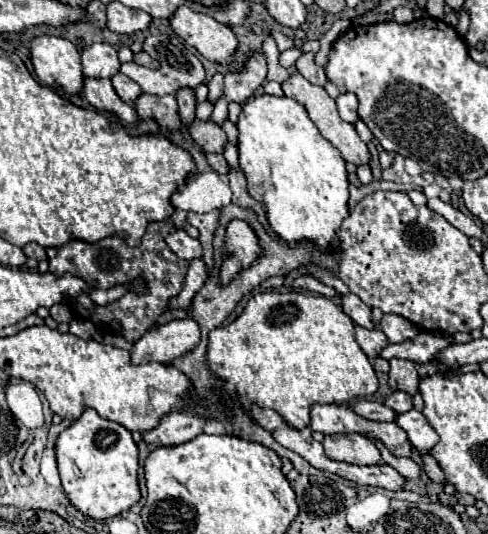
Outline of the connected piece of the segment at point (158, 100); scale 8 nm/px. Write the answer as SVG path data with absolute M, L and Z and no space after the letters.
M141 94L135 102L135 110L139 114L139 118L147 120L153 118L161 124L165 124L167 128L179 128L181 126L181 118L177 116L177 100L175 96L167 94L167 96L153 96L153 94Z

